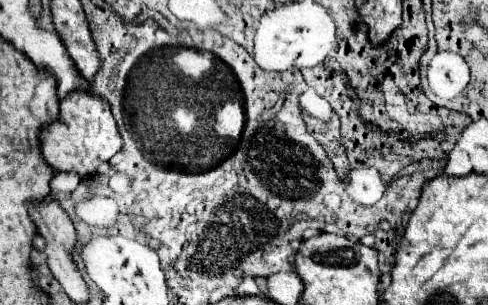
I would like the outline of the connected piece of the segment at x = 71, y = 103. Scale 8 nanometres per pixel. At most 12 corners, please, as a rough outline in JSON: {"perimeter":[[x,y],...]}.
{"perimeter":[[90,91],[60,99],[42,127],[54,171],[82,179],[122,149],[108,101]]}

